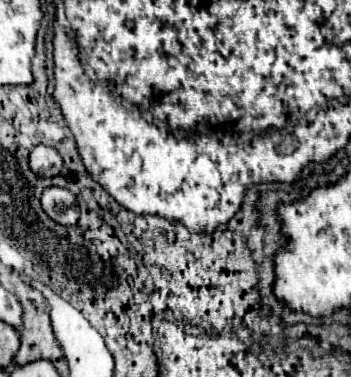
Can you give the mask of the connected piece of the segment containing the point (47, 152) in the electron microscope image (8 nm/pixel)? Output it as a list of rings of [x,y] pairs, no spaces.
[[[39,144],[33,148],[33,152],[29,154],[29,166],[37,176],[43,178],[53,178],[61,172],[63,166],[63,158],[61,154],[53,148],[53,146],[45,146]]]

